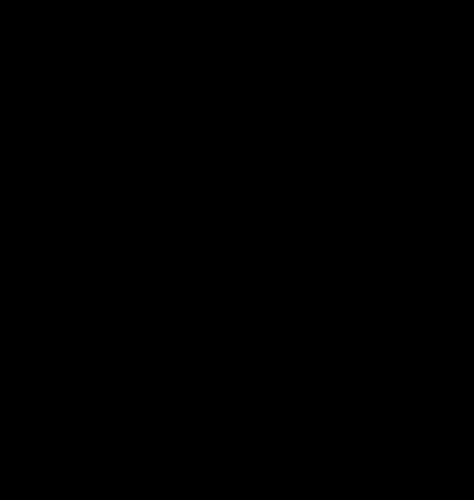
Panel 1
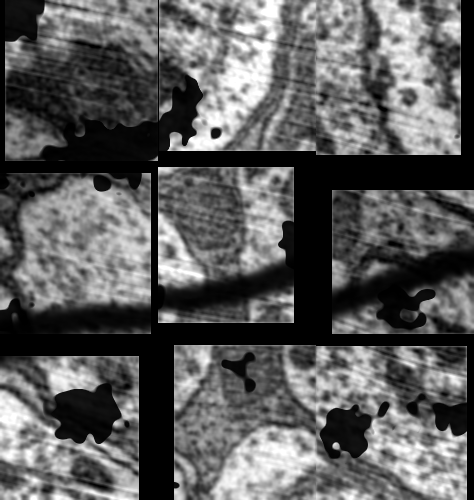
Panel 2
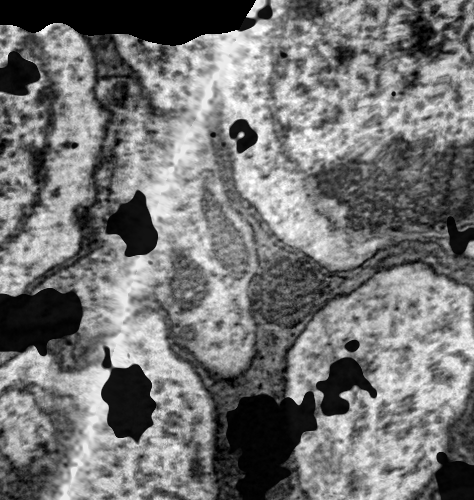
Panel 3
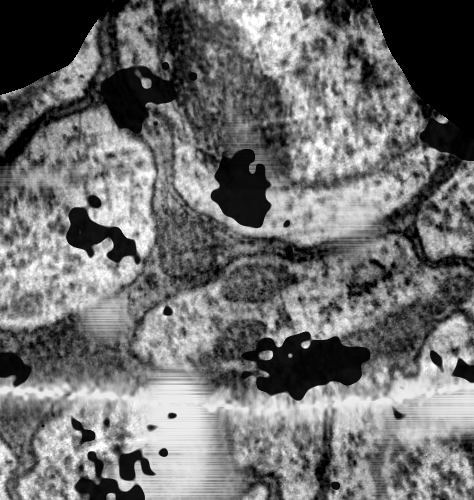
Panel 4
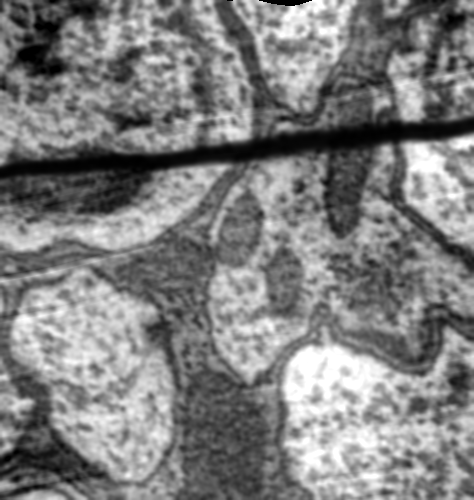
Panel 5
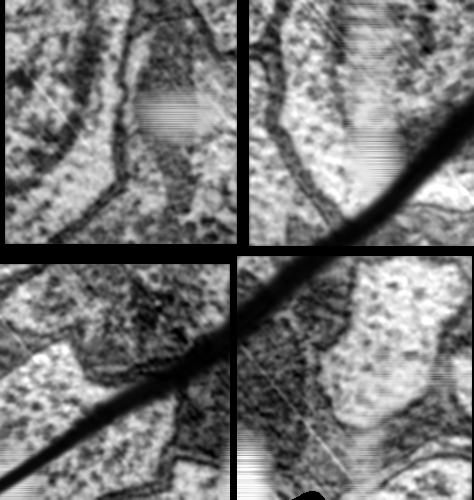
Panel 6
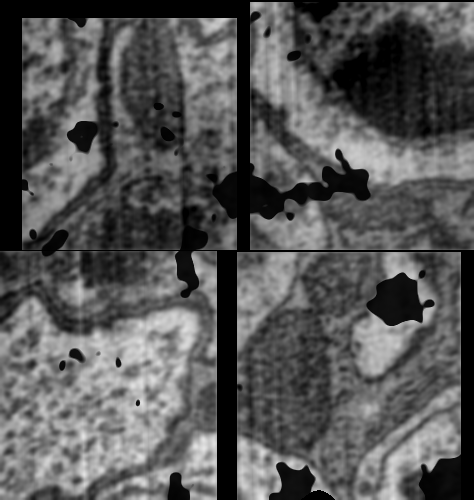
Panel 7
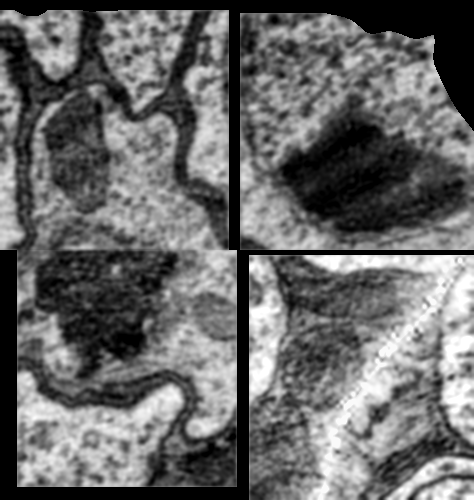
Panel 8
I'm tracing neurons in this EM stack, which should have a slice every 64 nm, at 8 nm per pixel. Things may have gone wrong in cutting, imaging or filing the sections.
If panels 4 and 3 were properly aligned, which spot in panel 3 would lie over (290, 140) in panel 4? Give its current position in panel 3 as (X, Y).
(338, 150)

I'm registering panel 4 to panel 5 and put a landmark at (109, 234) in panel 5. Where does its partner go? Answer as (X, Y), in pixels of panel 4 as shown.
(183, 167)

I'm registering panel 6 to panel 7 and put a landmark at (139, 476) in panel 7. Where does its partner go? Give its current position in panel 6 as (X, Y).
(117, 497)

